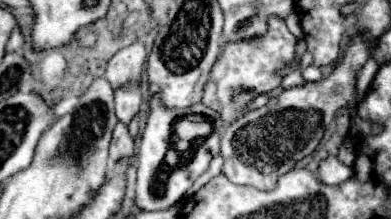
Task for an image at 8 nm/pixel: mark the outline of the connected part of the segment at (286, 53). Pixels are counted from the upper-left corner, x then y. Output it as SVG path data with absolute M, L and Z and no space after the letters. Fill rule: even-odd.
M269 16L269 28L265 36L253 36L253 40L233 40L221 48L219 58L213 64L209 80L205 84L201 102L211 110L219 112L223 126L229 126L247 112L255 96L263 92L271 92L281 86L283 76L279 76L279 70L297 58L295 48L297 48L297 40L285 26L285 20L277 16Z

